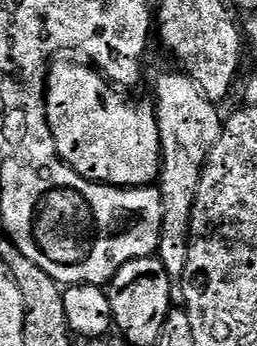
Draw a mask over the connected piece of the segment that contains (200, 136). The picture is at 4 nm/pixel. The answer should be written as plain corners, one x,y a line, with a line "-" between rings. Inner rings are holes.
160,73
156,77
156,119
160,127
160,175
158,188
160,198
164,200
164,222
160,236
158,256
164,264
168,276
173,279
184,277
184,269
188,266
188,239
192,232
192,209
196,206
196,192
200,186
200,177
204,173
204,166
208,164
208,155
220,141
222,132
222,117
215,104
204,96
200,86
186,73

